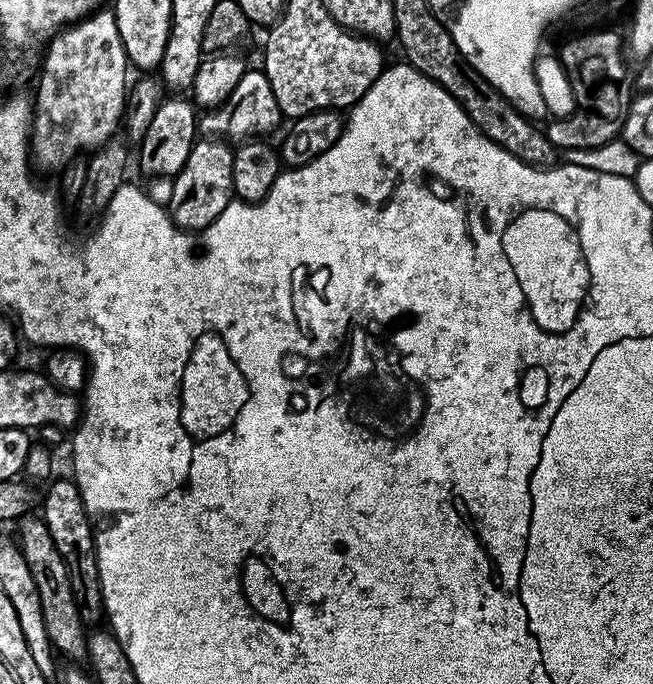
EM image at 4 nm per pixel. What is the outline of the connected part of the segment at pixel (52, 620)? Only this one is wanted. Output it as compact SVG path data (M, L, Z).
M25 515L18 526L20 553L30 566L30 574L34 574L34 586L38 586L38 598L42 601L42 618L46 621L46 634L50 634L52 647L61 657L69 656L72 659L69 661L83 661L88 655L86 625L76 605L68 564L62 562L62 554L58 554L58 546L54 546L54 538L50 538L50 530L46 530L39 515Z

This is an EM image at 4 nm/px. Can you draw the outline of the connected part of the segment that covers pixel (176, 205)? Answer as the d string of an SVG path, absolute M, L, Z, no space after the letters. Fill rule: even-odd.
M200 138L193 144L186 164L173 179L173 197L167 204L172 223L185 232L200 232L234 199L232 190L233 149L220 138Z

